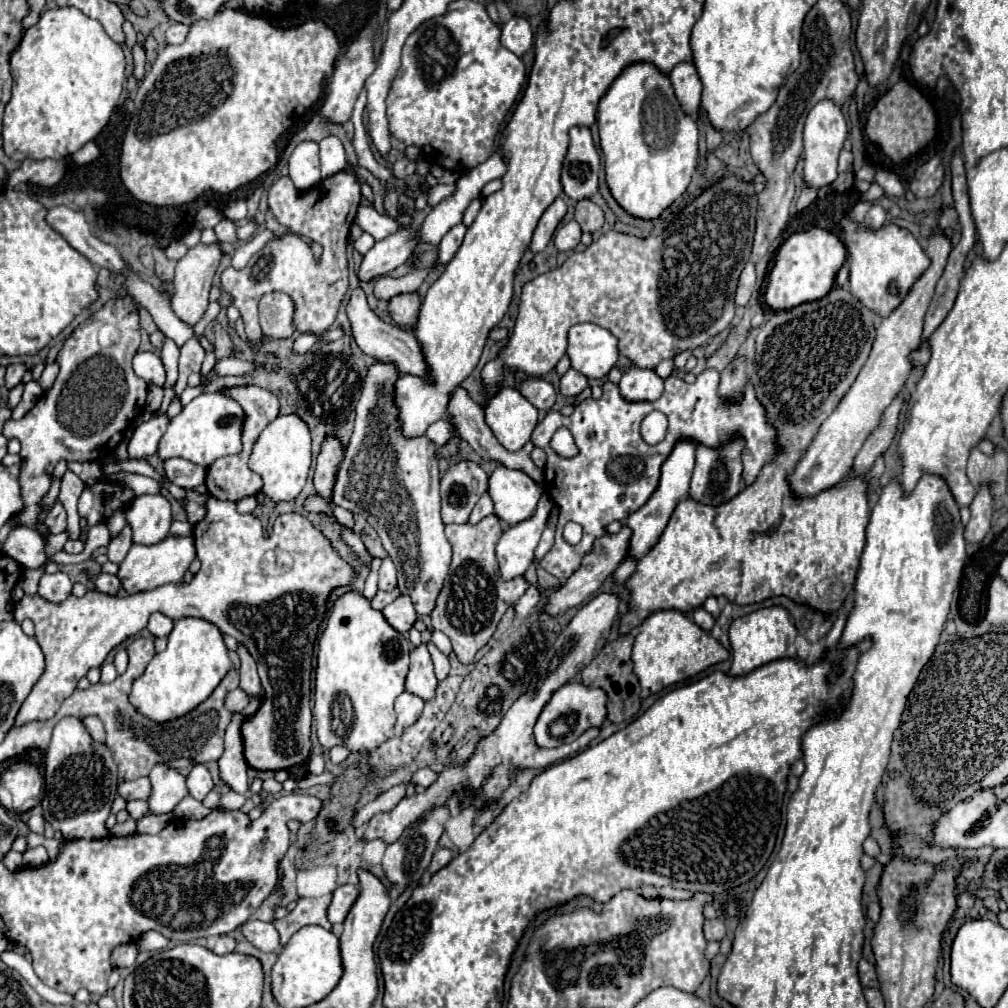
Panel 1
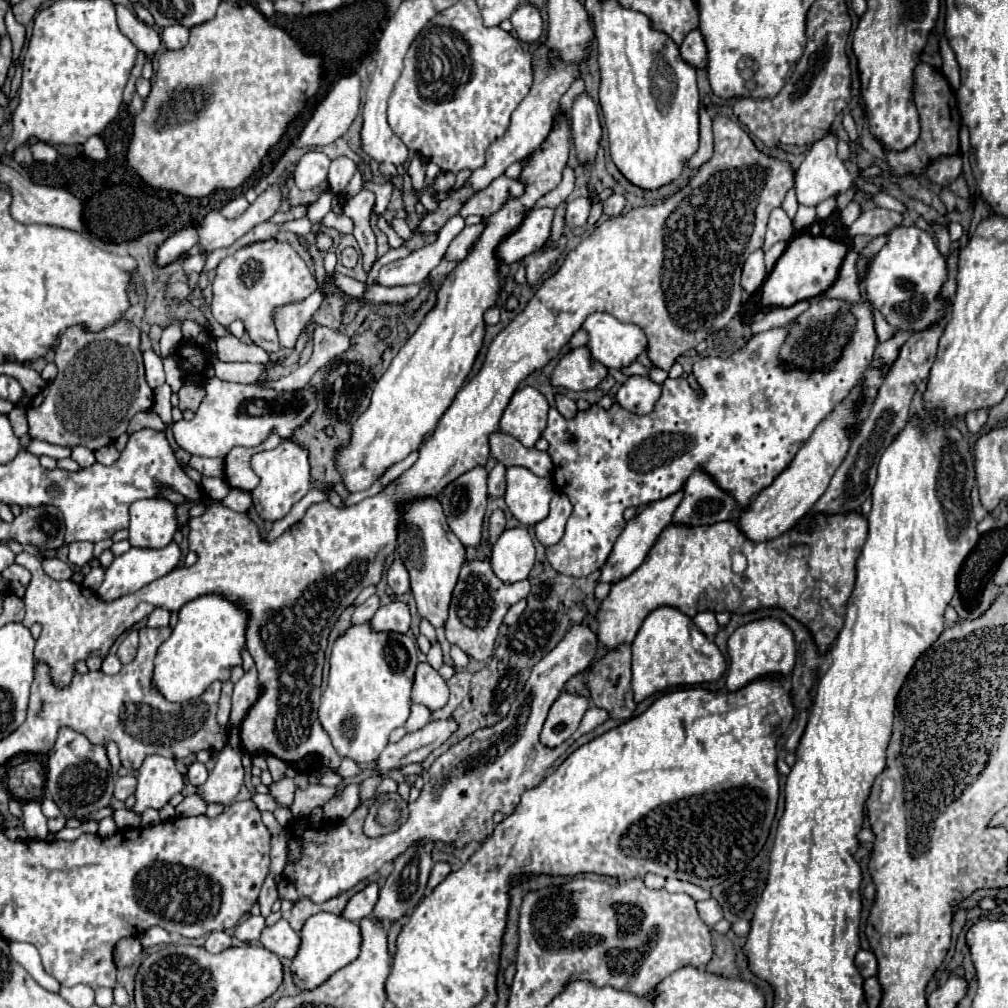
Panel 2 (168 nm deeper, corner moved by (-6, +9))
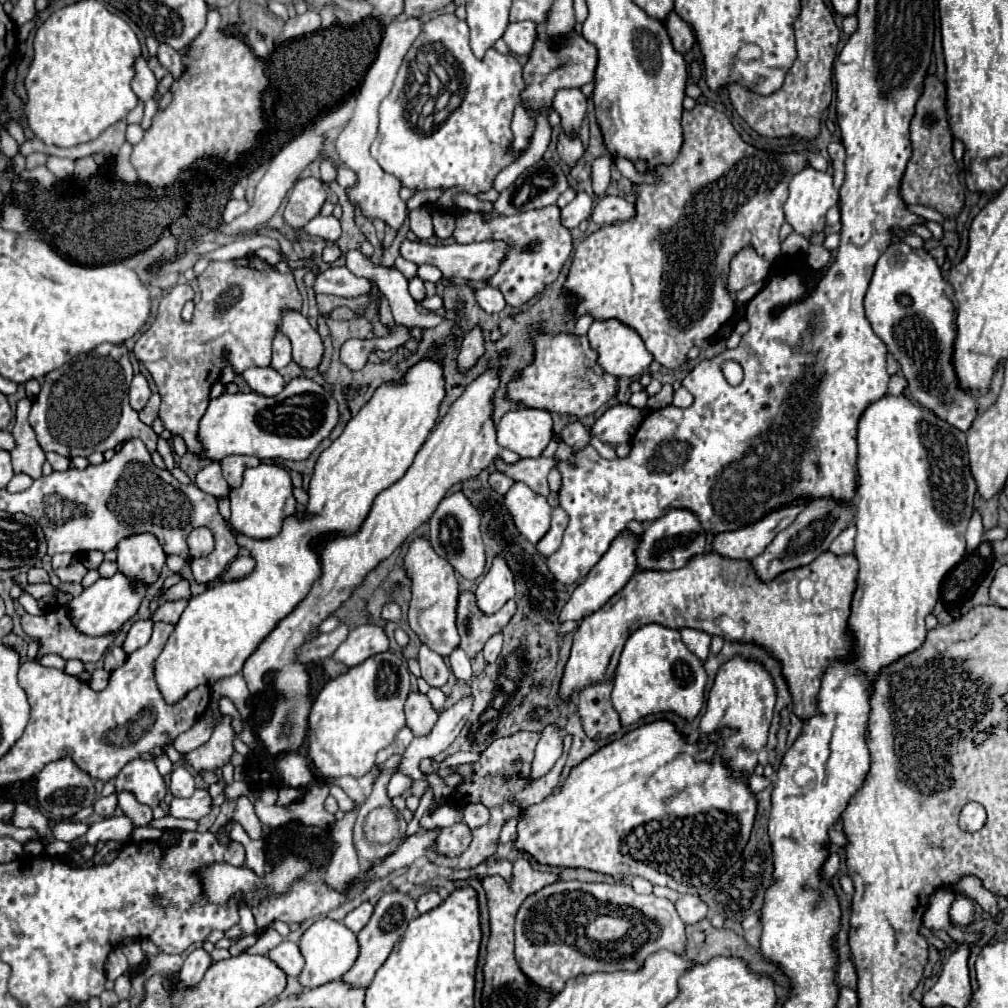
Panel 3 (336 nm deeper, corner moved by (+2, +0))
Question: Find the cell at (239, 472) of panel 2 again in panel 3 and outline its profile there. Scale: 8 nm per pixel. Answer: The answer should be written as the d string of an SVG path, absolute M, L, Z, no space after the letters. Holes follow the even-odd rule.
M230 455L230 457L224 457L220 461L222 465L222 473L224 473L224 479L228 481L230 487L240 487L242 485L242 473L248 469L248 467L256 467L260 465L260 461L256 457L238 457L238 455Z

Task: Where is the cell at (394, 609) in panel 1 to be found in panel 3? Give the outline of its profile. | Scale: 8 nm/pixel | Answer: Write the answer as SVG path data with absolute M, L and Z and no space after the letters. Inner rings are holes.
M360 625L350 631L348 639L334 651L332 659L344 667L354 667L384 651L388 651L388 637L384 629L376 625Z

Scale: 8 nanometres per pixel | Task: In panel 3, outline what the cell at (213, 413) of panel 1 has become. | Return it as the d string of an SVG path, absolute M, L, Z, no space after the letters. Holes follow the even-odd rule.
M310 377L292 379L278 397L258 393L224 393L212 399L200 421L198 439L204 443L202 457L220 461L226 455L254 455L260 461L304 461L338 425L336 399Z

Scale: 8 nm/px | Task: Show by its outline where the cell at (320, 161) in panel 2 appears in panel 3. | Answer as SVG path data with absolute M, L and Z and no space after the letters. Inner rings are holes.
M308 177L296 183L288 205L284 209L284 223L292 229L302 229L310 219L320 215L322 205L326 203L326 189L324 183Z

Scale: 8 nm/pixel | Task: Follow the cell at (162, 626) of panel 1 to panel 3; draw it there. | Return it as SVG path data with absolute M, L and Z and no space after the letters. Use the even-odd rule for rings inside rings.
M148 619L148 621L136 621L136 623L130 627L130 631L128 631L128 635L126 635L124 643L122 643L124 653L130 655L130 653L134 653L136 649L144 647L144 645L148 643L150 635L152 635L152 621L150 621L150 619Z

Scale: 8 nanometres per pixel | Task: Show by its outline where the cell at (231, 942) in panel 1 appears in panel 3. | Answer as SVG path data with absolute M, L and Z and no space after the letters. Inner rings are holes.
M194 949L194 951L186 957L186 961L184 961L184 965L182 965L180 973L178 973L178 983L176 983L176 987L178 987L178 989L196 987L210 965L212 965L210 955L208 955L204 949Z

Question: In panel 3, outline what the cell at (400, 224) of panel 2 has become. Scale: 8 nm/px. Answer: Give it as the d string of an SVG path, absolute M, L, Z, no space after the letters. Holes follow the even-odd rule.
M404 241L400 247L400 255L408 261L412 261L414 265L436 265L440 267L443 276L449 280L453 277L462 277L468 281L486 281L488 277L492 277L498 271L500 261L504 259L506 253L506 245L502 241L488 241L488 243L470 243L470 245L428 245L428 243L412 243L412 241Z

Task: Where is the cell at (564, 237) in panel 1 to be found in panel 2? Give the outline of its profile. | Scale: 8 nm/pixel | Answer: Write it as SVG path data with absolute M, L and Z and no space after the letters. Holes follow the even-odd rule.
M576 198L576 200L572 200L568 204L568 208L566 208L566 224L570 228L584 226L586 220L588 220L588 212L590 212L588 198Z

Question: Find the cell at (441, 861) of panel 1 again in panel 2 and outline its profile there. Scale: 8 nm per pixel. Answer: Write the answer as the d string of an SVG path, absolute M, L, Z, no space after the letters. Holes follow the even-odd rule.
M436 862L434 864L434 868L432 868L432 872L430 872L430 880L428 880L428 888L432 890L434 886L438 886L446 876L450 874L450 862Z

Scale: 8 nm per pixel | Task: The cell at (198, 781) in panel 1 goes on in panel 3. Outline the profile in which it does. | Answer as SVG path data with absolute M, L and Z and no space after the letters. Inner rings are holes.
M186 767L174 769L170 775L170 793L174 797L190 797L194 791L194 775Z

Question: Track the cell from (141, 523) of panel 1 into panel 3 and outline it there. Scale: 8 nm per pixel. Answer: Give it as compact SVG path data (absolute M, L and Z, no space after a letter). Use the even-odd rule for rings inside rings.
M134 535L118 543L118 571L132 583L152 585L158 581L166 555L154 535Z

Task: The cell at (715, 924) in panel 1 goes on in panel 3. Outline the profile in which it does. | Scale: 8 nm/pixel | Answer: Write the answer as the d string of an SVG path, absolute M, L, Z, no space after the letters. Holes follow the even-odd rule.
M680 895L676 901L676 911L686 925L698 923L708 915L708 907L698 895Z

